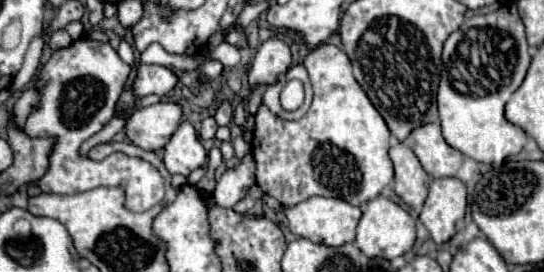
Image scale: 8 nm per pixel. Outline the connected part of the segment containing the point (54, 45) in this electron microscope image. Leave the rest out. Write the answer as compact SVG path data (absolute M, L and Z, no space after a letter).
M59 29L57 33L53 33L51 35L51 39L49 39L49 47L53 49L53 51L57 51L57 49L63 49L63 47L69 47L71 45L71 37L67 35L67 31L65 29Z

